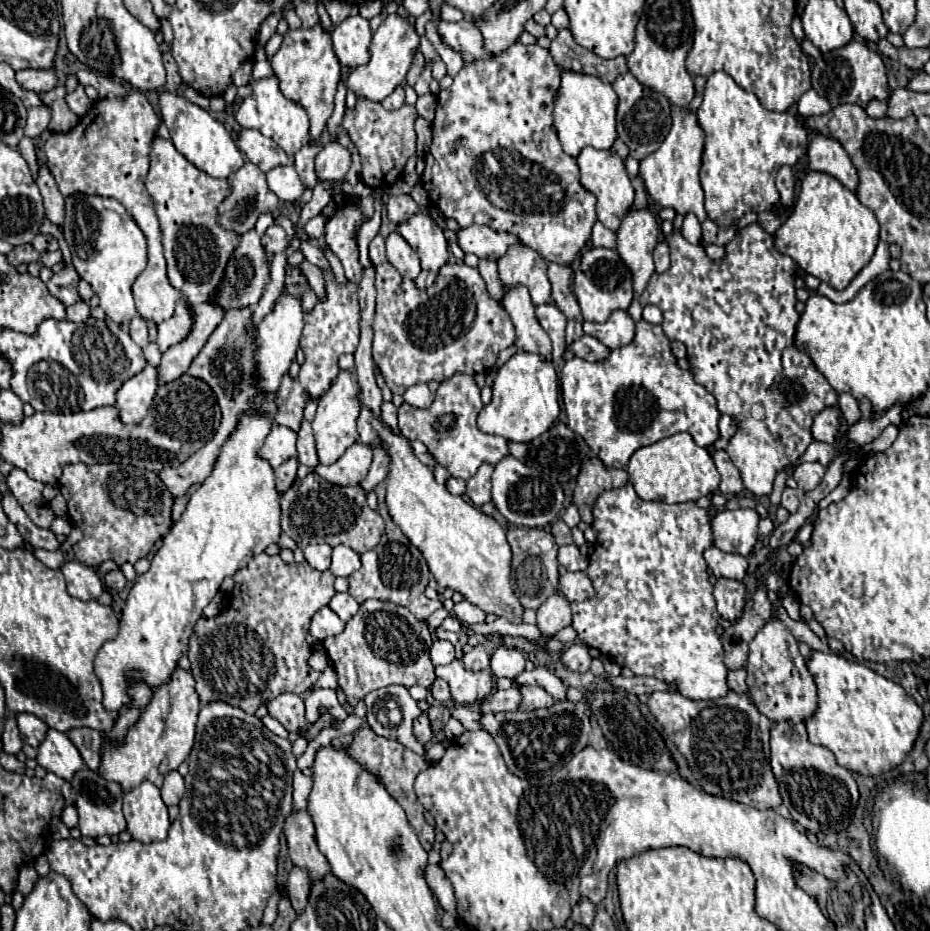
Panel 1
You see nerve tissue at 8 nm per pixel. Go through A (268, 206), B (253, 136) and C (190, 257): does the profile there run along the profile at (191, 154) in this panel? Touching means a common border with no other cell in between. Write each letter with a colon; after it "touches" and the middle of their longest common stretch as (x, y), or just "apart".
A: touches (236, 170)
B: touches (240, 150)
C: touches (193, 163)

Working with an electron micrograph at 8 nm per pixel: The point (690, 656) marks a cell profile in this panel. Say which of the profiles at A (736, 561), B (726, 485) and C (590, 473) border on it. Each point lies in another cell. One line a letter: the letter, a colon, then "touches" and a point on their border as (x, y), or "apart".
A: touches (704, 556)
B: apart
C: touches (598, 497)

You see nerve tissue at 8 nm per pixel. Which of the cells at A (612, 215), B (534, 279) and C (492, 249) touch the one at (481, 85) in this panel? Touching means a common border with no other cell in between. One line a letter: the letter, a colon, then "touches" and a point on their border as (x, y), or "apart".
A: touches (586, 189)
B: touches (536, 251)
C: touches (495, 230)

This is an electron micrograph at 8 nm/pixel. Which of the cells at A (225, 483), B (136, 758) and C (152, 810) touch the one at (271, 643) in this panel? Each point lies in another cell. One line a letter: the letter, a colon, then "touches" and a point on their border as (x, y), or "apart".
A: touches (191, 633)
B: touches (195, 687)
C: apart

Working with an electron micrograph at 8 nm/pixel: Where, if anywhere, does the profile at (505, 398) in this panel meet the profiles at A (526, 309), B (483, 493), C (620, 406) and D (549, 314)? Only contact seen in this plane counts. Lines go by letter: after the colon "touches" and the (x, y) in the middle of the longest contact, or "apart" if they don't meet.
A: touches (536, 353)
B: apart
C: touches (558, 380)
D: touches (554, 366)

